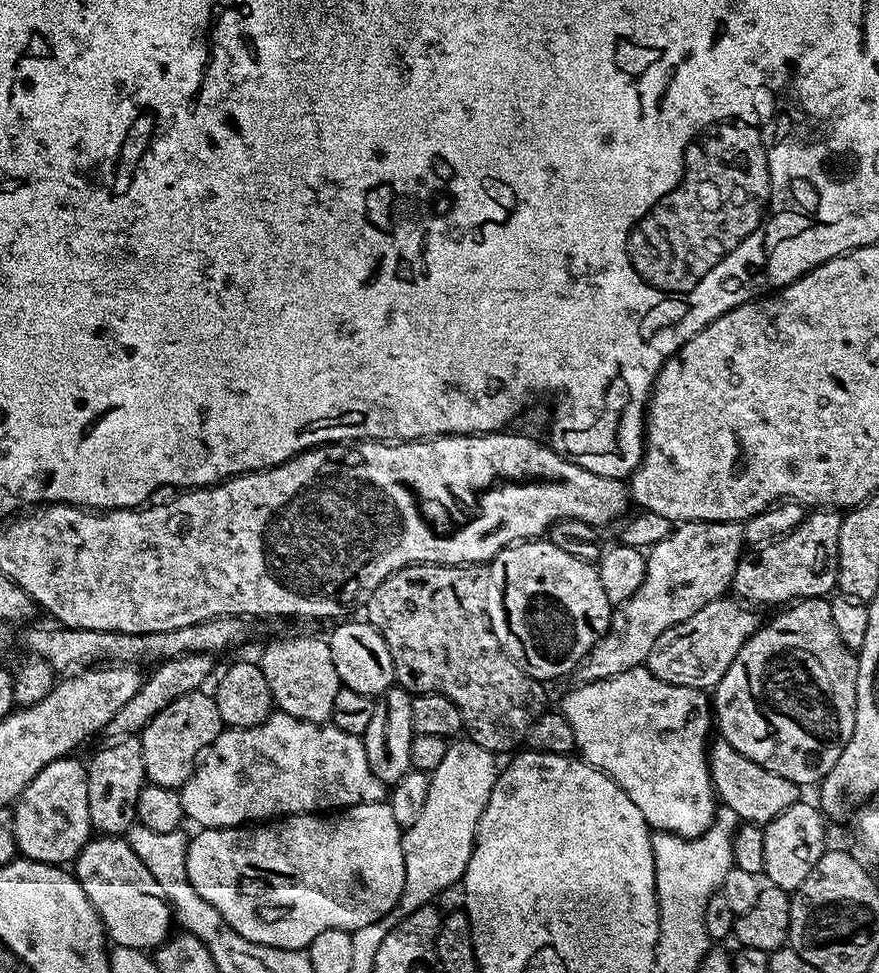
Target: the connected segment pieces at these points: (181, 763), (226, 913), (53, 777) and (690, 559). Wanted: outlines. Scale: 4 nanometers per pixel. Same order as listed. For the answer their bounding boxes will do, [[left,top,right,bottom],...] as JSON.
[[138,690,225,790],[186,802,406,950],[12,759,93,866],[580,520,744,681]]

